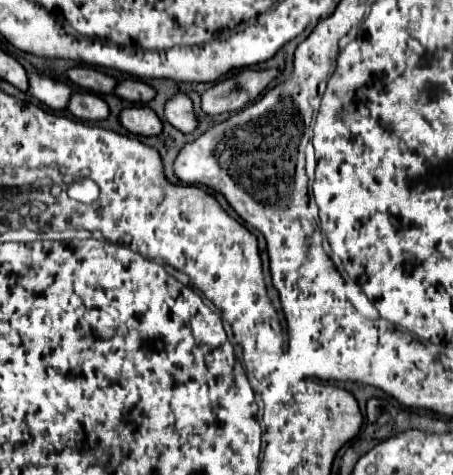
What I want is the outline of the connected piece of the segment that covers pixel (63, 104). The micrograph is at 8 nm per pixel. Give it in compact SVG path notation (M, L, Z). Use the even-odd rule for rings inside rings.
M29 74L29 92L31 92L31 96L39 98L49 108L65 110L69 104L69 98L73 94L73 88L65 82L57 82L47 76Z

